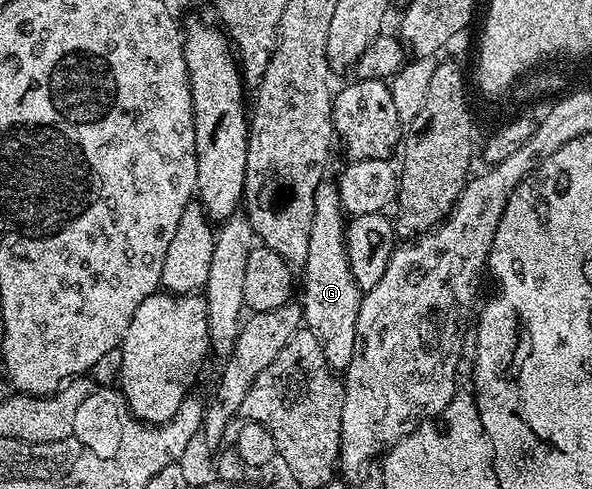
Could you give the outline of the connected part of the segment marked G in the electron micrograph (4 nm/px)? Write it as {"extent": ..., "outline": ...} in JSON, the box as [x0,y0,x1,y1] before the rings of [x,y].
{"extent":[300,179,363,371],"outline":[[[324,179],[320,187],[316,187],[316,211],[312,215],[312,232],[308,234],[308,259],[304,266],[306,278],[301,278],[300,285],[306,290],[302,293],[302,320],[305,328],[314,333],[324,347],[324,357],[335,371],[345,371],[348,363],[352,363],[352,351],[356,343],[356,319],[360,315],[360,303],[363,290],[358,288],[356,279],[350,270],[348,255],[346,254],[347,214],[342,211],[337,184],[333,180]]]}

